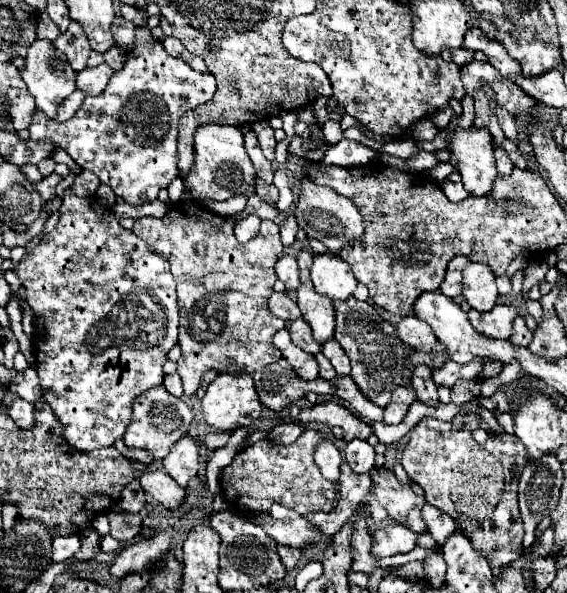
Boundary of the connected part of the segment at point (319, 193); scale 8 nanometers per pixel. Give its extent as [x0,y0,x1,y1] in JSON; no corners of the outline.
[293,179,363,253]

